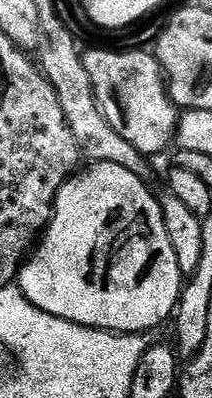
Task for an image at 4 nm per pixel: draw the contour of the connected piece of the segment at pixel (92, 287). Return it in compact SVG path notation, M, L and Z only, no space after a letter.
M115 163L90 164L89 169L82 168L74 172L69 180L59 187L57 198L53 204L53 218L49 220L49 225L41 234L32 250L31 256L22 264L19 274L19 288L21 294L26 297L31 304L47 311L56 317L62 317L68 321L73 321L76 325L85 325L88 329L107 329L111 333L139 333L144 334L145 329L153 329L156 325L161 325L165 320L174 316L177 300L181 297L183 288L183 278L179 271L179 262L175 260L175 250L171 247L171 238L167 236L167 227L163 223L163 211L160 200L148 188L146 182L139 180L127 167L119 167Z

